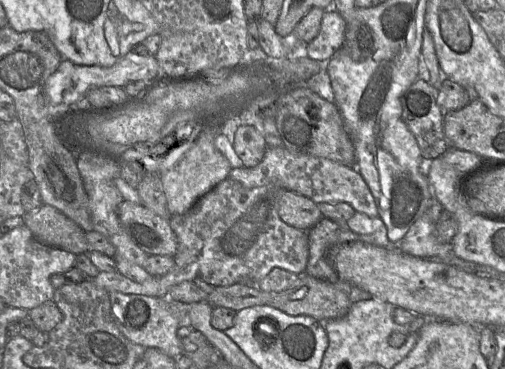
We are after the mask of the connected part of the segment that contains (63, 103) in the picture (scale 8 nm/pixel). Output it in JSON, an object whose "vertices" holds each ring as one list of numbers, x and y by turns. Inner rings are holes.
{"vertices":[[151,54,147,56,126,55,111,67,78,65,68,59,63,59,57,70,46,81,46,94,51,104,51,120,53,121,56,112,74,106,82,100,92,88,100,86,124,87,131,81,156,81,162,76,159,63,156,57]]}

